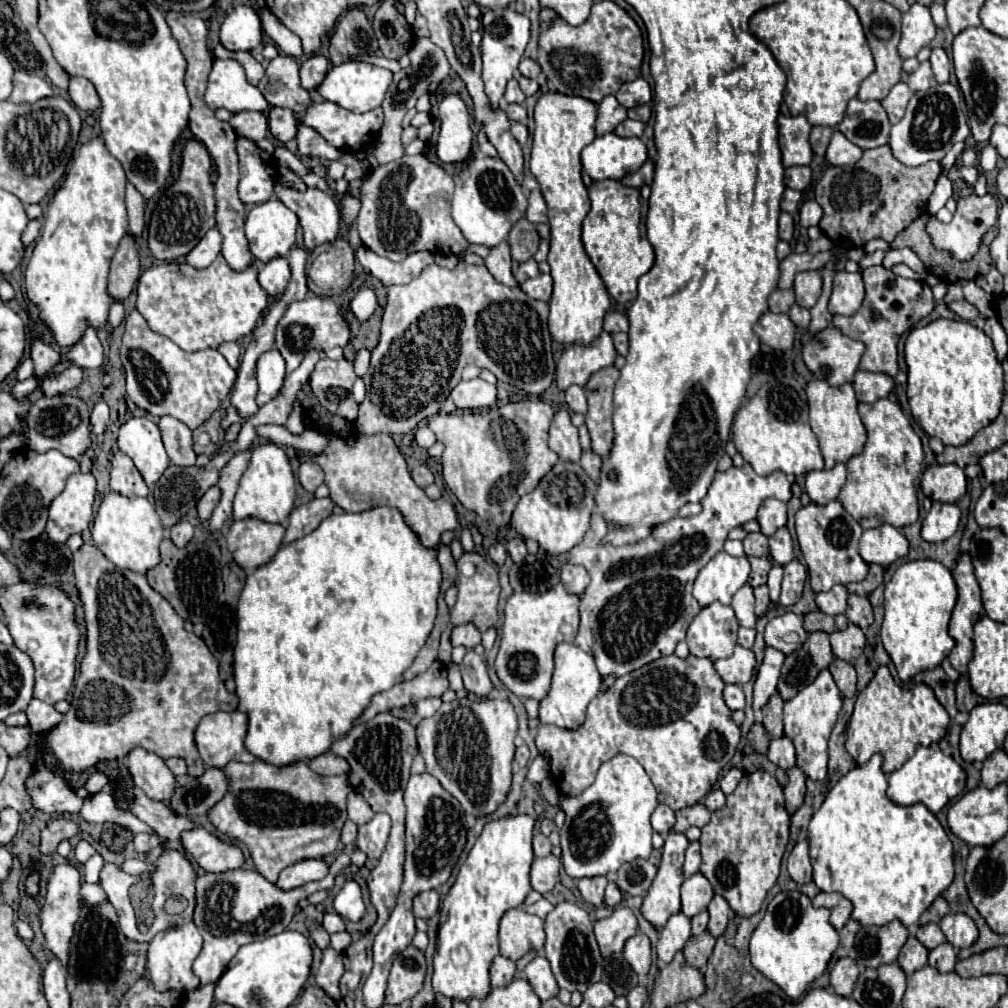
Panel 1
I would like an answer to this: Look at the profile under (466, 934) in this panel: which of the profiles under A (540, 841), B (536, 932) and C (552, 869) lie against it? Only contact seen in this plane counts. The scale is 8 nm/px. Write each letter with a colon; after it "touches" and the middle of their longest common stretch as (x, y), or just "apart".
A: touches (532, 844)
B: touches (498, 925)
C: touches (529, 874)

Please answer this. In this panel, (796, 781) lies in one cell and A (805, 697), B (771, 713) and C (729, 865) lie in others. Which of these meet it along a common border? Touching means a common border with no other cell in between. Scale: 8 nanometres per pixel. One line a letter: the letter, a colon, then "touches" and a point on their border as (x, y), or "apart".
A: touches (801, 769)
B: apart
C: touches (784, 802)

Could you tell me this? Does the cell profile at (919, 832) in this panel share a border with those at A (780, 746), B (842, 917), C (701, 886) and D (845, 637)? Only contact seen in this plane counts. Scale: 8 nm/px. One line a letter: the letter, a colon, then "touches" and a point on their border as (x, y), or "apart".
A: apart
B: touches (844, 896)
C: apart
D: apart

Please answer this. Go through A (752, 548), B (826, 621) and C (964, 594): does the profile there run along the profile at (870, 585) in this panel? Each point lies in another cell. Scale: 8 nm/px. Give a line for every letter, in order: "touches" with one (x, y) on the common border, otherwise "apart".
A: apart
B: apart
C: apart

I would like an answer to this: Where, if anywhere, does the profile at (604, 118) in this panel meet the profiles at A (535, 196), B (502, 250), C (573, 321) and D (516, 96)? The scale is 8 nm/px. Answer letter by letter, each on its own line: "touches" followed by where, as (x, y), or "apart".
A: apart
B: apart
C: touches (595, 121)
D: apart

